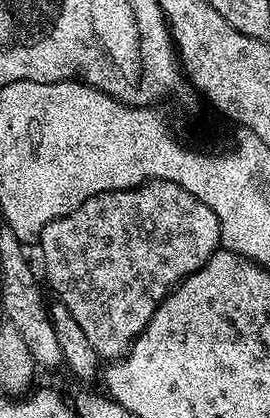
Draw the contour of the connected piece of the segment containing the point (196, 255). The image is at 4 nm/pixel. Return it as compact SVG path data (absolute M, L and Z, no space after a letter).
M151 180L138 188L104 192L87 198L71 214L45 225L39 241L45 259L45 276L58 301L71 312L97 355L112 362L124 357L135 337L151 322L157 307L185 277L199 270L218 251L219 218L211 206L203 206L195 194L187 194L175 182Z

